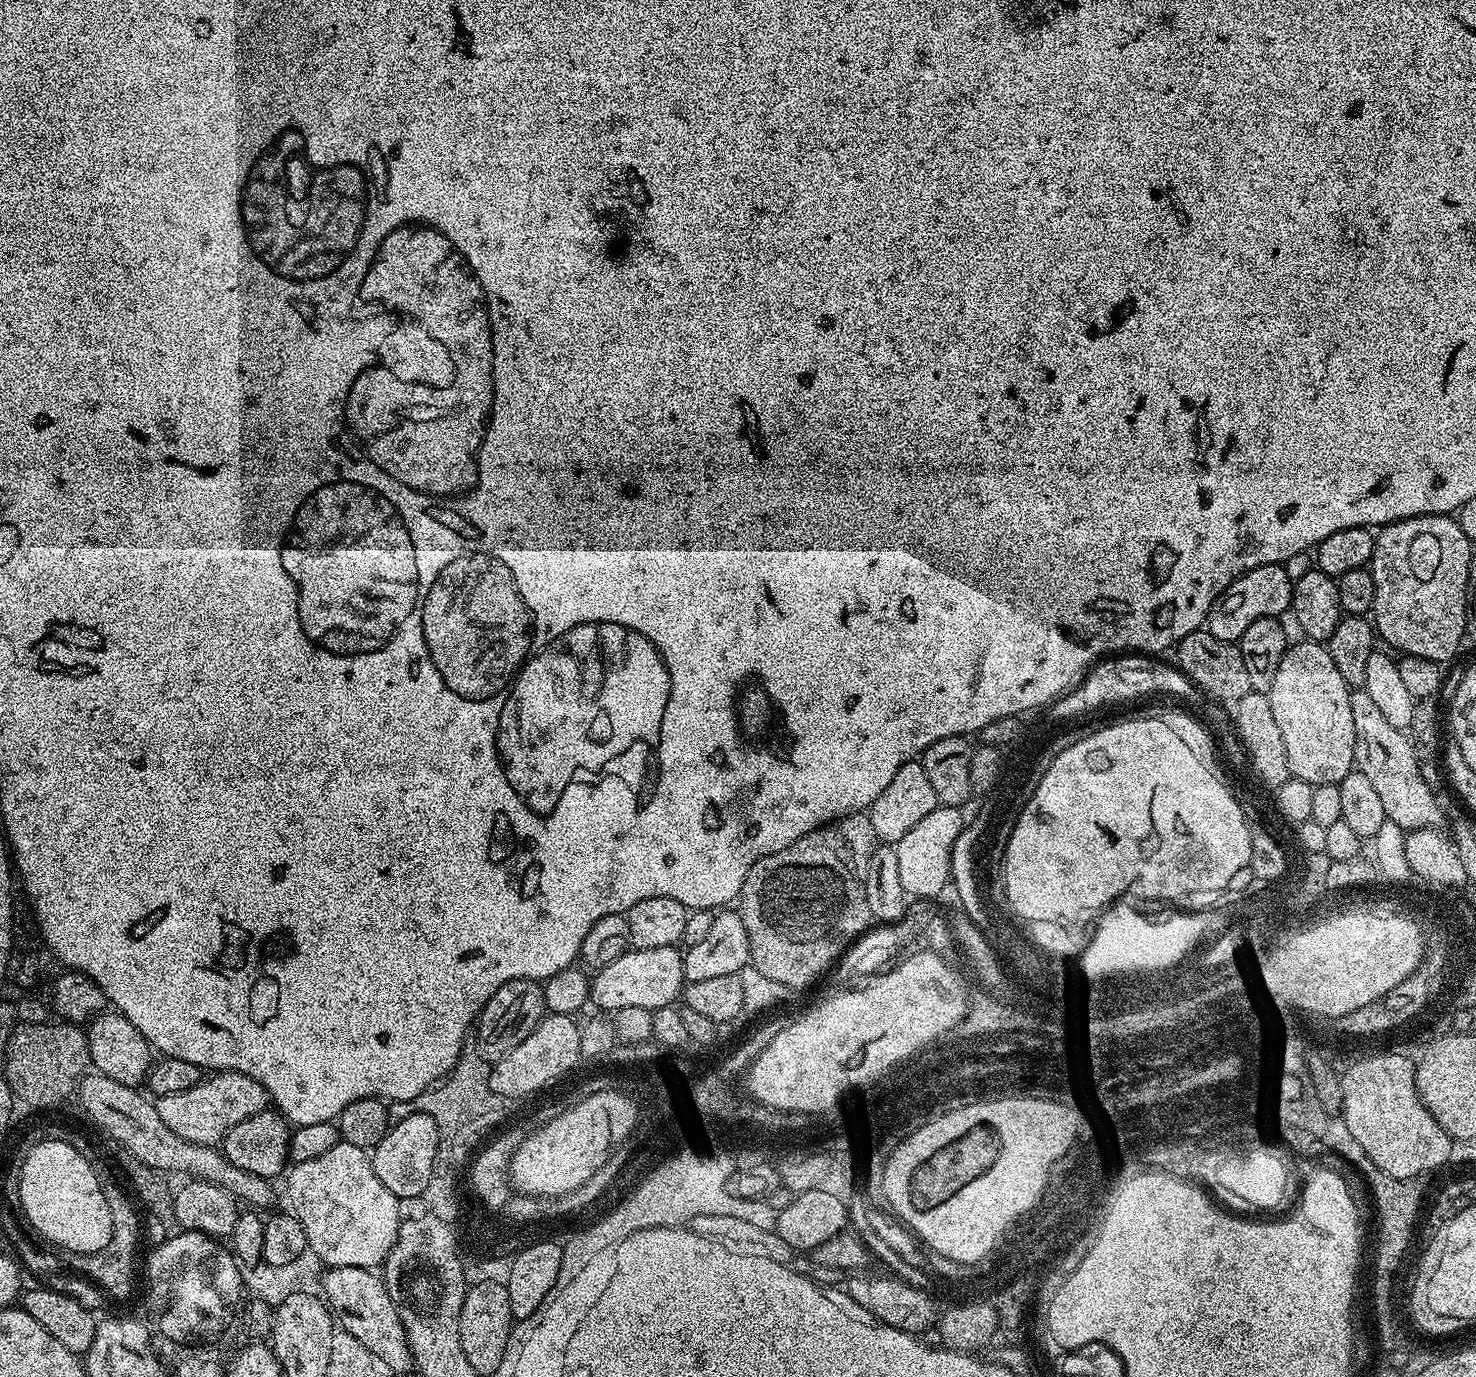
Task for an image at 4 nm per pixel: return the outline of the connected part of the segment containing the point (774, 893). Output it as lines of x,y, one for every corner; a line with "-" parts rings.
853,812
852,815
844,816
841,820
832,820
812,832
807,832
802,838
798,838
798,842
790,842
790,846
786,846
786,850
778,850
774,854
764,856
758,862
754,862
754,866
750,866
750,874
746,874
746,882
738,897
738,911
742,922
746,922
746,934
750,938
750,964
751,967
758,970
758,974
766,974
768,978
782,982
789,990
804,988
807,984
814,983
827,968
831,969
844,955
844,951
848,949
852,941
869,931
873,919
870,914
870,902
866,902
864,879
872,851
877,846
878,841
874,834
874,826
870,826
870,818
864,812

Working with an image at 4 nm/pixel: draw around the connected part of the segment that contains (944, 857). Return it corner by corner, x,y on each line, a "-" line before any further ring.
937,806
914,826
914,830
906,833
906,838
902,838
895,844
898,854
898,870
902,877
902,886
912,898
932,898
936,896
944,887
949,887
952,875
952,851
958,836
966,825
965,813
959,808
945,808

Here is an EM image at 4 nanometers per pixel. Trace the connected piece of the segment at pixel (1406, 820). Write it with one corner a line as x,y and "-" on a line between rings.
1358,688
1351,691
1350,710
1355,730
1355,758
1357,771
1366,775
1380,796
1387,821
1396,824
1404,832
1414,829
1439,829
1444,818
1442,808
1422,771
1414,745
1403,729
1390,724
1370,694

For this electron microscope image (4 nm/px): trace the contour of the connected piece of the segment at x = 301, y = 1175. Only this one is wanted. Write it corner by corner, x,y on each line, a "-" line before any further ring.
338,1143
326,1150
322,1158
310,1158
310,1162
292,1164
287,1176
288,1200
292,1203
290,1208
302,1222
302,1230
306,1230
311,1255
316,1255
328,1268
358,1266
376,1270
383,1265
398,1238
402,1223
402,1201
390,1194
390,1190
386,1190
382,1182
378,1182
378,1174
374,1174
374,1166
365,1149

